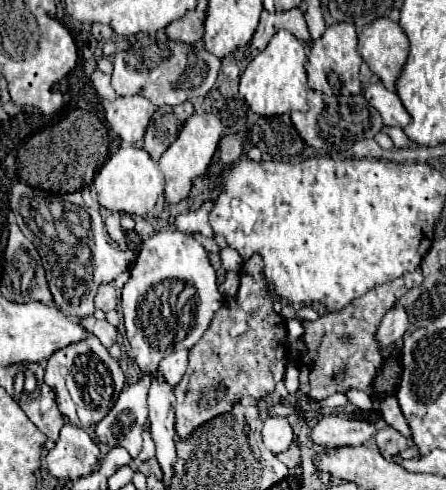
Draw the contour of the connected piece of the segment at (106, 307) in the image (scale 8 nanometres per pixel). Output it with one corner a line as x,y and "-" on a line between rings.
101,285
99,291
97,291
97,297
95,297
95,307
97,309
103,309
105,313
107,311
113,311
117,307
117,289
113,285

